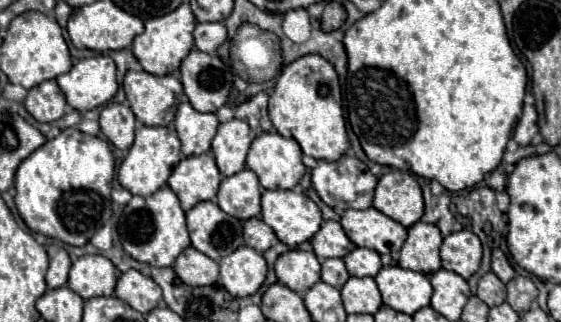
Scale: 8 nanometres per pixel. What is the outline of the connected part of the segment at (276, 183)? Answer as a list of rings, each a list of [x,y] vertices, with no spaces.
[[[266,132],[252,140],[246,166],[256,172],[266,190],[294,188],[306,170],[298,142],[282,138],[278,132]]]

